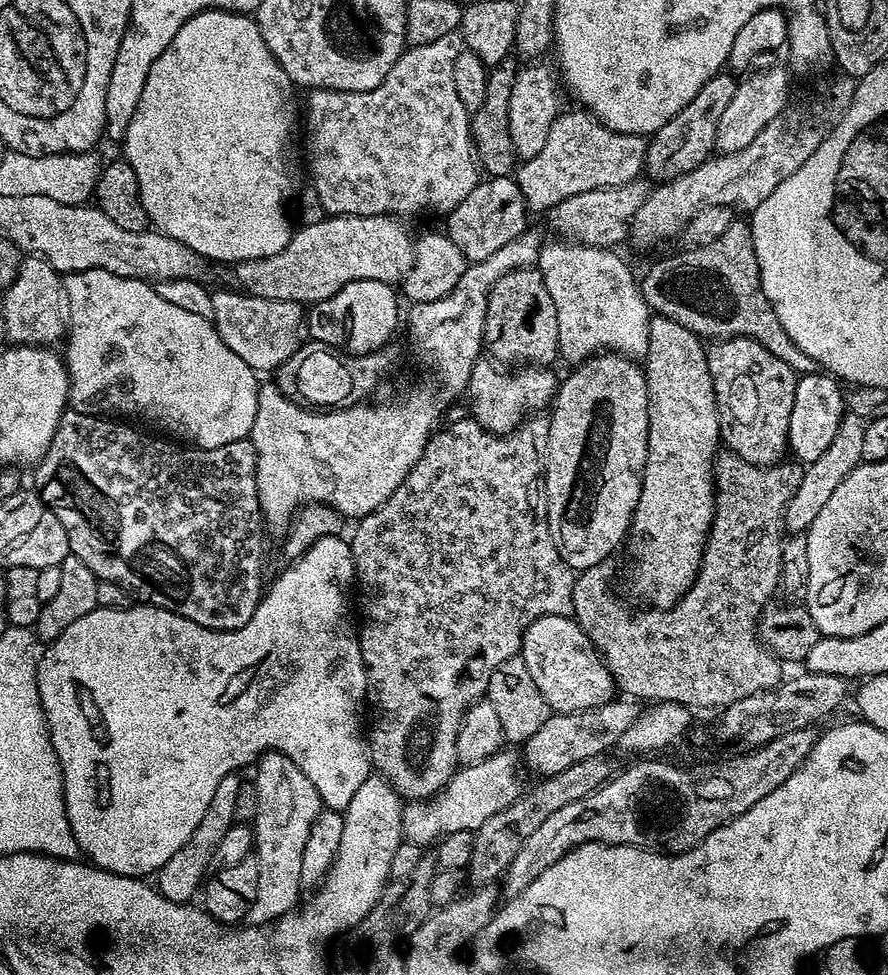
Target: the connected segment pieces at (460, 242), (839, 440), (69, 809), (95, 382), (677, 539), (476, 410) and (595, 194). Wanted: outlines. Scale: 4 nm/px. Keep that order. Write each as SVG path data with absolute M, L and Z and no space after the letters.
M493 176L481 179L480 184L474 186L474 190L470 190L470 194L466 194L466 198L462 198L462 202L458 202L458 206L447 213L446 235L454 242L454 246L458 246L458 250L462 250L468 264L477 264L482 262L482 258L490 258L490 254L498 254L502 246L507 246L524 235L529 227L528 219L530 219L528 205L525 204L524 195L515 179L512 176Z
M852 411L845 414L838 426L838 434L834 434L834 442L830 442L830 447L822 453L822 458L818 458L804 468L802 486L798 486L798 490L788 503L786 528L789 533L807 533L814 518L818 518L818 510L822 510L822 506L826 506L826 498L830 498L830 494L834 494L834 490L838 490L842 478L846 478L846 474L850 474L850 470L854 470L862 463L864 434L866 434L865 417L862 418L858 413Z
M327 536L314 542L310 550L306 550L287 566L289 568L261 595L260 604L254 610L250 622L241 628L219 632L198 626L198 622L190 622L190 618L182 618L182 614L174 614L165 608L154 608L151 604L137 603L122 610L97 606L93 612L78 618L78 622L62 630L62 634L58 634L58 638L45 647L48 648L45 652L43 649L38 660L38 694L62 770L66 818L81 853L96 867L119 876L137 878L148 878L159 872L162 866L166 866L166 862L170 862L170 858L174 858L174 854L178 854L178 850L182 850L182 846L186 846L186 838L190 838L190 834L194 834L194 829L198 827L198 822L202 822L202 814L206 814L206 809L210 807L218 782L239 773L239 768L244 768L247 764L248 767L255 765L266 752L283 752L290 757L298 770L302 770L302 774L314 782L314 790L318 790L321 805L334 812L343 813L350 806L350 798L354 798L358 786L366 782L370 774L370 753L366 724L365 721L364 724L360 721L360 715L363 712L365 715L366 712L368 675L362 662L354 612L352 620L352 612L348 609L348 591L351 588L353 591L356 580L352 545L340 536Z
M91 268L81 272L67 273L64 276L64 289L66 298L70 298L70 322L66 337L68 349L63 349L62 355L64 363L68 365L68 402L71 411L81 412L87 416L127 418L129 421L139 422L141 425L149 424L149 426L144 426L149 429L157 428L157 430L152 430L198 448L217 448L251 437L254 414L258 410L258 390L260 389L258 373L255 368L246 366L246 362L242 362L242 358L238 358L238 354L234 354L234 350L230 350L230 346L226 346L226 342L222 342L218 330L209 317L202 314L190 314L190 310L181 310L179 306L166 302L166 298L162 298L162 294L158 294L149 281L110 274L110 270Z
M653 315L650 319L650 334L648 335L648 349L642 361L644 377L646 378L646 390L648 391L648 461L642 470L640 478L640 493L638 494L638 506L632 515L630 529L630 544L636 547L637 564L632 568L632 592L636 596L645 596L647 603L654 608L670 608L677 604L686 589L694 582L694 578L700 569L700 562L704 557L704 544L708 540L708 532L712 528L712 519L716 513L716 482L714 479L714 465L721 447L720 419L716 409L714 398L714 382L710 378L710 366L708 365L708 348L701 337L695 336L686 326L679 325L672 318Z
M488 358L477 360L474 370L470 370L466 393L467 399L472 399L471 419L499 436L514 431L529 416L543 413L555 400L558 376L552 371L548 366L520 366L509 370Z
M637 178L617 188L599 188L574 194L558 202L558 206L547 213L546 219L561 232L557 232L561 237L569 241L612 250L620 246L616 244L629 239L634 214L638 214L638 206L646 202L648 195L650 195L649 181Z

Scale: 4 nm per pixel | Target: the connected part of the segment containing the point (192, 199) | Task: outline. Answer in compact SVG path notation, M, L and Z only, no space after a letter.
M213 10L199 12L194 18L190 18L182 26L182 30L174 34L174 42L170 42L170 46L166 46L166 50L158 54L158 62L150 66L150 75L146 78L142 98L138 98L138 110L134 118L130 118L130 126L122 141L123 159L127 160L130 166L134 166L134 174L138 174L138 190L142 198L142 206L146 206L151 227L155 231L163 232L165 236L190 246L190 250L194 250L209 262L221 260L228 266L234 266L243 260L254 258L265 260L267 256L278 254L278 250L282 250L286 242L290 242L294 231L294 223L292 224L291 218L288 217L288 203L292 199L293 203L301 191L300 156L302 160L302 152L298 147L296 100L292 97L292 91L294 91L292 79L270 54L270 46L266 46L260 27L251 15Z

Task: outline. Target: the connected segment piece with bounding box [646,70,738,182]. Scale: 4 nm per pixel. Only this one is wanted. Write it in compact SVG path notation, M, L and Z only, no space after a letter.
M721 70L666 126L662 126L648 140L648 158L646 161L646 176L652 182L667 182L678 178L684 172L694 170L698 165L704 163L713 155L716 146L716 135L718 134L718 122L726 106L734 98L734 90L738 83L737 77L727 71Z

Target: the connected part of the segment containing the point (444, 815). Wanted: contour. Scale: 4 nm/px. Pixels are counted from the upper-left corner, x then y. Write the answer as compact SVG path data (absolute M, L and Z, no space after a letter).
M501 750L490 758L482 758L482 762L463 765L448 780L443 792L429 796L426 800L407 801L402 810L404 840L409 844L417 844L424 850L427 849L427 844L435 845L450 834L474 833L486 818L493 817L498 810L506 810L506 806L518 799L522 791L521 757L508 751L512 750Z

